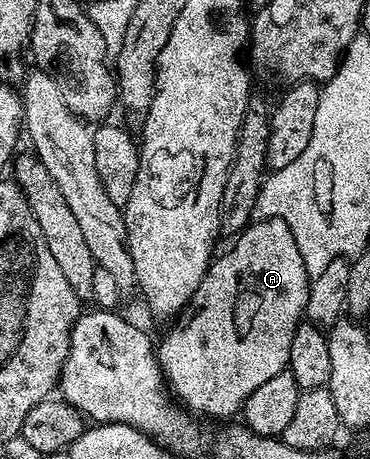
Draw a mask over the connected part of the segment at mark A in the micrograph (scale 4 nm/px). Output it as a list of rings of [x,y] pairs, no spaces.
[[[281,218],[256,219],[234,237],[232,244],[235,245],[224,256],[216,255],[212,259],[201,286],[197,286],[187,307],[170,325],[172,328],[164,334],[163,341],[157,344],[159,366],[178,403],[207,418],[234,417],[231,415],[242,409],[247,397],[261,382],[269,382],[269,378],[288,371],[289,346],[307,311],[311,285],[293,230],[289,230]]]

